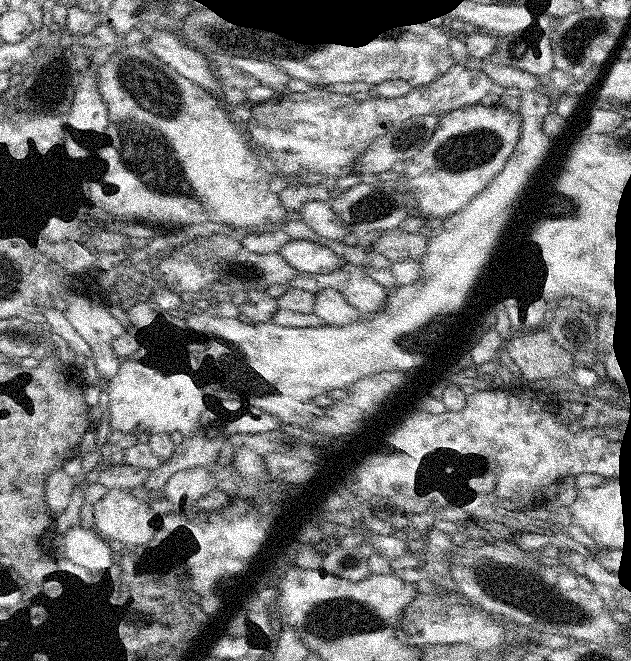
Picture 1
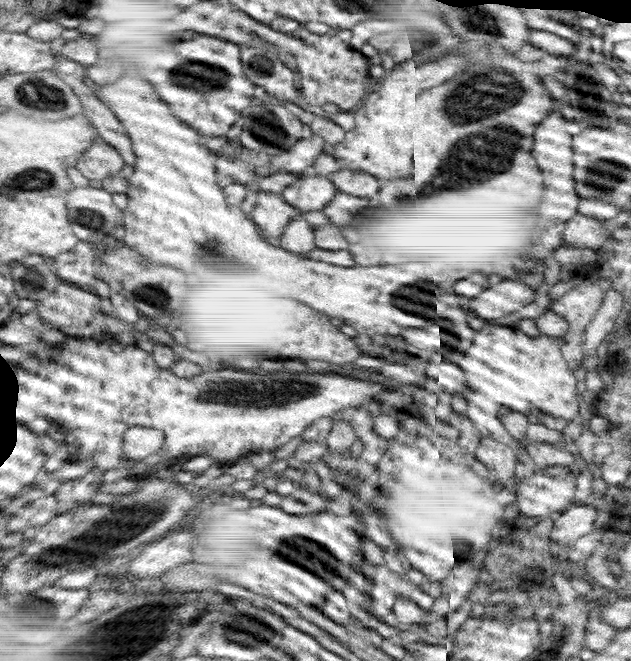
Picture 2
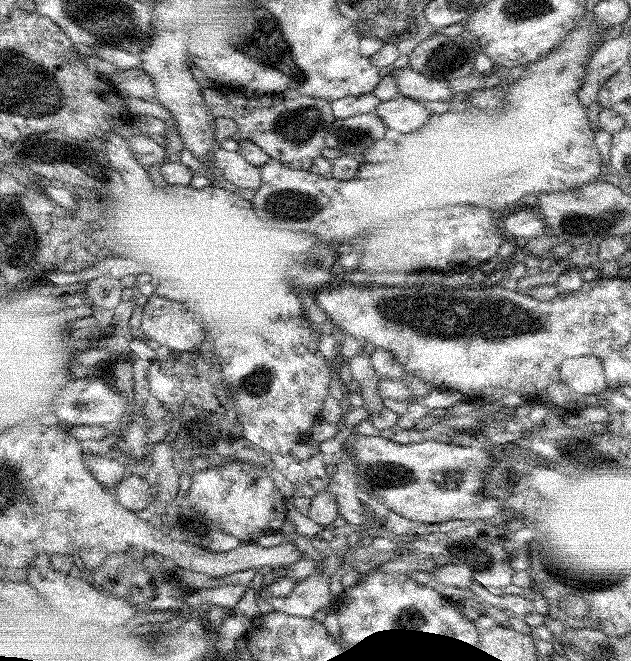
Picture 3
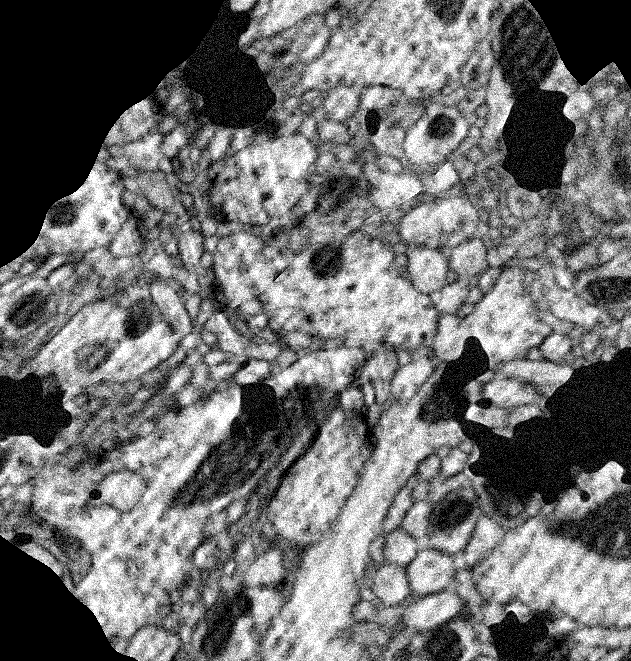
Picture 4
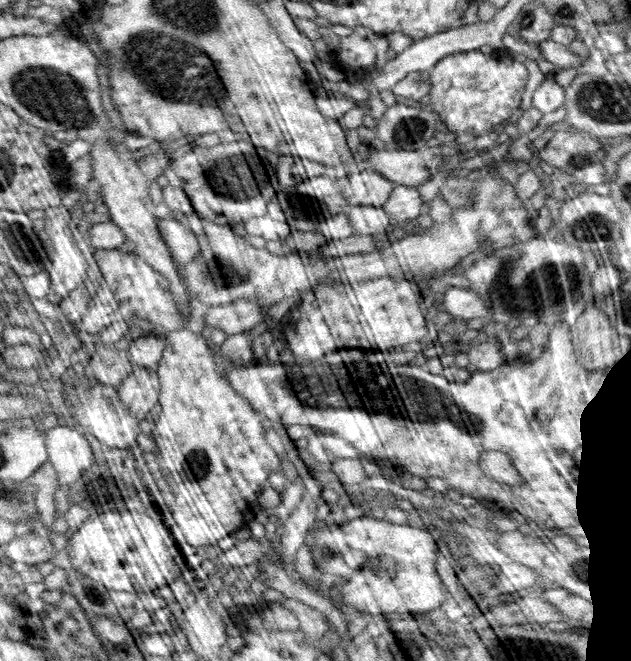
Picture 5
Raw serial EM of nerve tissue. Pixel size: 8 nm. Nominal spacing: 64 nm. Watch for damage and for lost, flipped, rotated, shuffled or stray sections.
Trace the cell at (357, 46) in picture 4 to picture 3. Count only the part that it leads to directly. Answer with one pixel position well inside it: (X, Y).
(3, 497)

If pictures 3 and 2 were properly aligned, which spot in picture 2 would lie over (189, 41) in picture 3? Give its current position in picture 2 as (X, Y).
(541, 177)

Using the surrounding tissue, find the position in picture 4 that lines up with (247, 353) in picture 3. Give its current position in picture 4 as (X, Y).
(360, 262)

